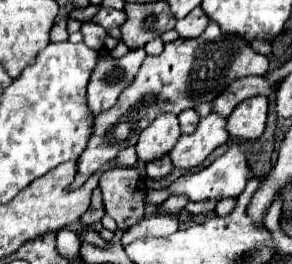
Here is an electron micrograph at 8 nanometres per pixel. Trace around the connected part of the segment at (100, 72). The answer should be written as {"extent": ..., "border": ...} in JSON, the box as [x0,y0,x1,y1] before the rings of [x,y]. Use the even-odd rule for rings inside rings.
{"extent":[88,49,144,115],"border":[[[144,49],[128,51],[120,59],[104,57],[98,53],[98,63],[88,83],[88,107],[94,115],[114,105],[124,87],[132,83],[132,77],[136,77],[140,65],[144,63],[144,57]]]}

